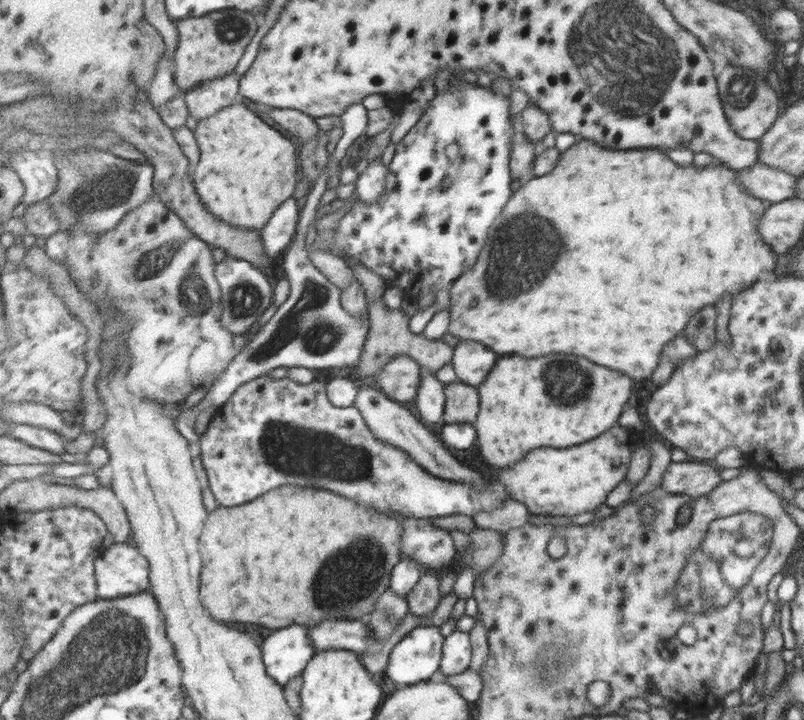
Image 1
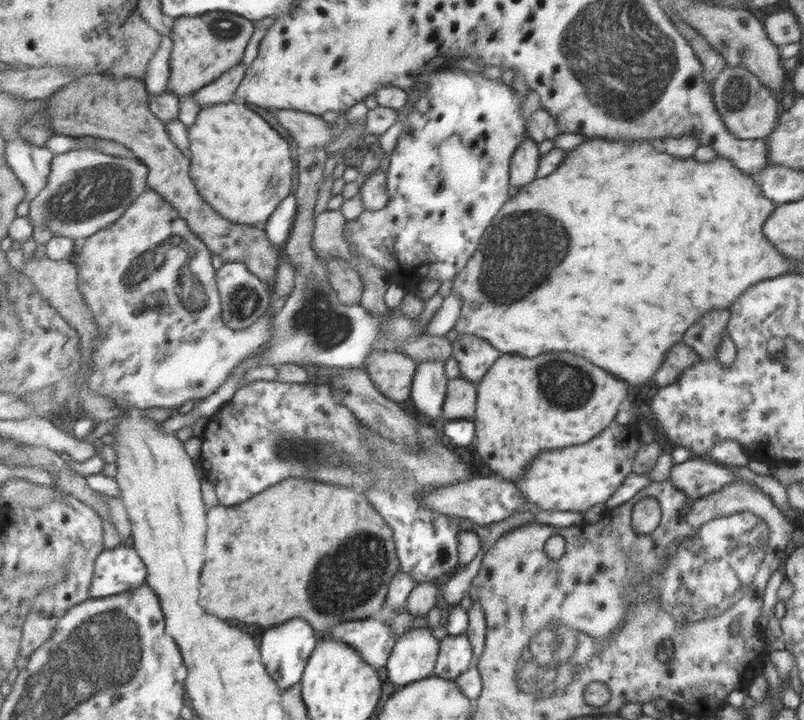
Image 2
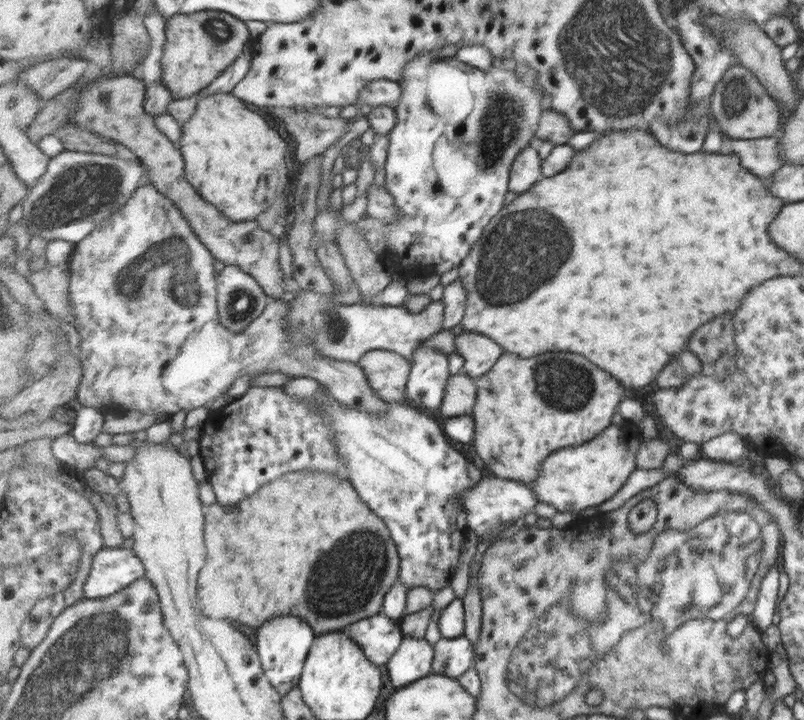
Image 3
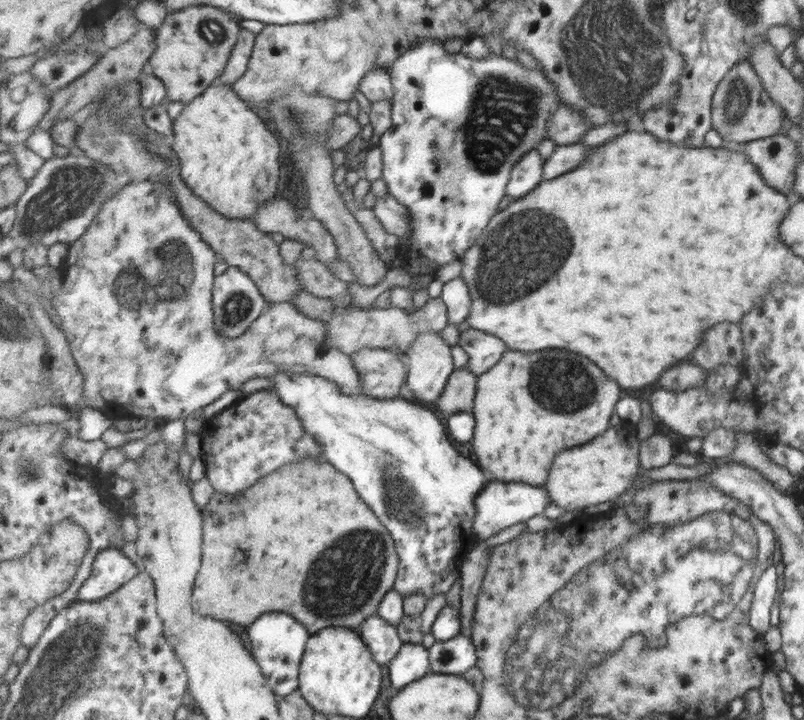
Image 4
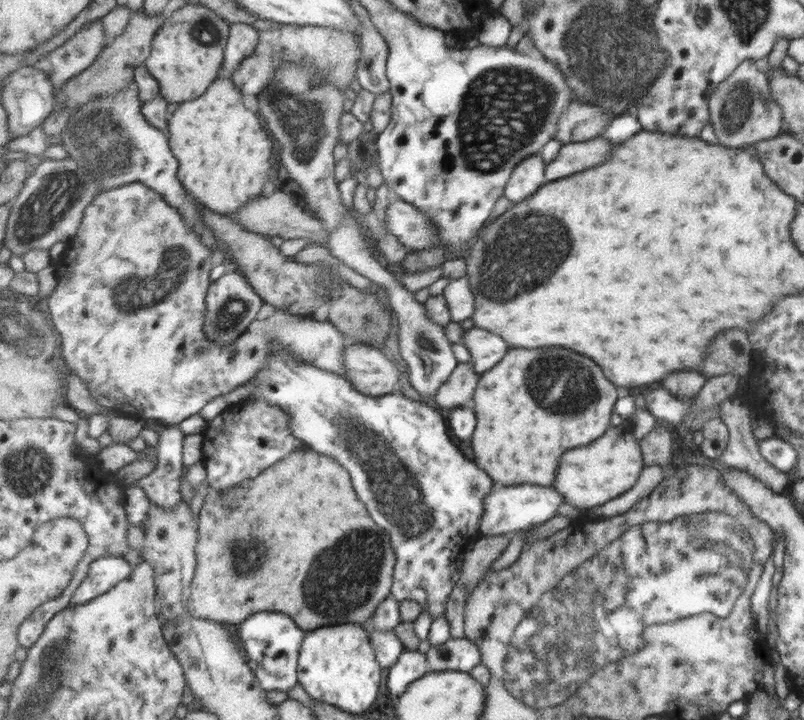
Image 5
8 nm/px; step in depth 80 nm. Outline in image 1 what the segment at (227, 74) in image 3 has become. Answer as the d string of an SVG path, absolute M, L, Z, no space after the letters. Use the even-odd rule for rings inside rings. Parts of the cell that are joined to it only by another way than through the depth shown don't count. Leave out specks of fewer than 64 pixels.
M231 73L227 77L203 82L189 91L183 98L191 116L200 121L213 116L225 106L236 104L241 97L240 80L237 74Z

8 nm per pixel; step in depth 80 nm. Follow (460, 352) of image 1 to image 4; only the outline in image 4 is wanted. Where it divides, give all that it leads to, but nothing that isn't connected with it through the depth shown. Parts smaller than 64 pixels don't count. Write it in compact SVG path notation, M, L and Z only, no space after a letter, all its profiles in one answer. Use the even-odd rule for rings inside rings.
M474 328L462 332L459 344L470 356L466 368L476 375L491 370L509 350L508 344L498 336Z

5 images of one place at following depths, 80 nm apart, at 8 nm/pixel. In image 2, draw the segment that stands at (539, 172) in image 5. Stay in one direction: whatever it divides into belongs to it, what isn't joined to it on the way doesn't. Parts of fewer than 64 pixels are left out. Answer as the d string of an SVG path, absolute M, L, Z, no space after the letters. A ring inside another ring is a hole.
M526 137L515 152L510 168L510 183L522 188L538 178L540 167L540 149L538 143Z

